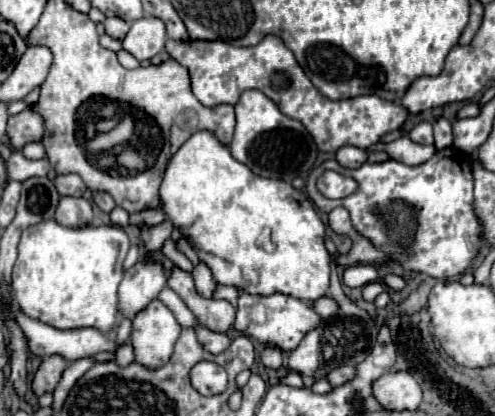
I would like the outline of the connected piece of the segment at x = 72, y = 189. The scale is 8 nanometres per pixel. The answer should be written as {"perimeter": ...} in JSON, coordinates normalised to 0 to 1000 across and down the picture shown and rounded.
{"perimeter":[[[143,416],[143,421],[115,421],[111,425],[111,450],[115,450],[123,474],[168,474],[172,459],[176,459],[172,440],[152,416]]]}

